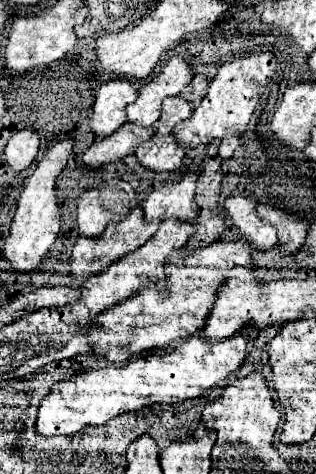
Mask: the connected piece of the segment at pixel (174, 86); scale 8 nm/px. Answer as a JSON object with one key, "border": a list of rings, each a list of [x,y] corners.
{"border":[[[172,56],[158,78],[148,82],[134,104],[126,106],[126,114],[130,122],[138,122],[142,126],[152,126],[160,118],[162,100],[168,96],[178,96],[184,86],[192,80],[190,66],[180,58]]]}

